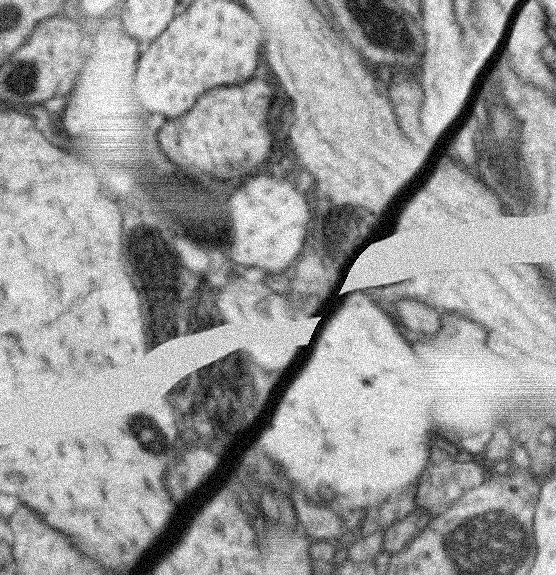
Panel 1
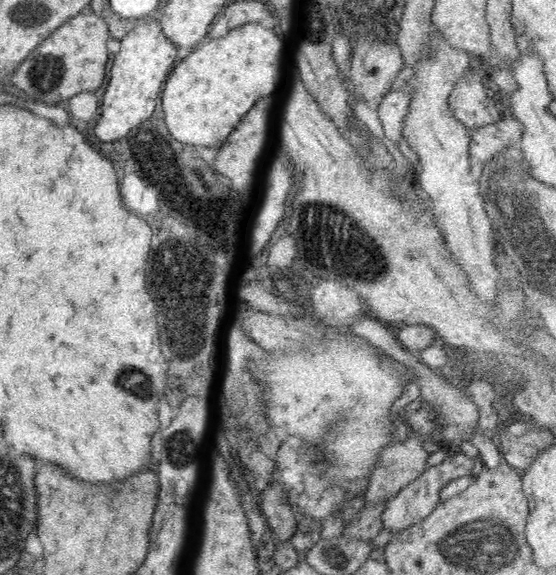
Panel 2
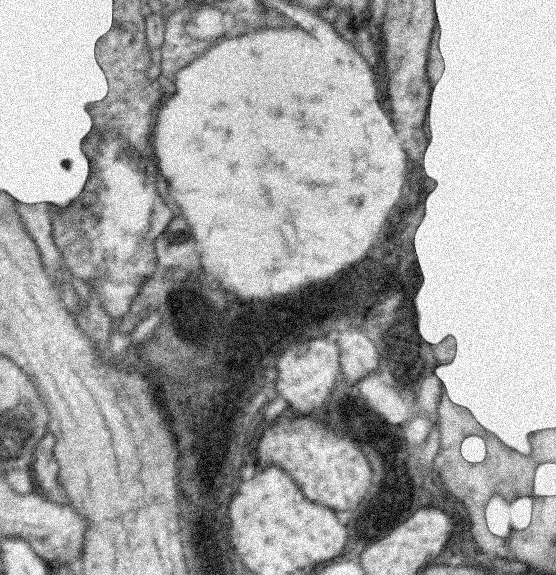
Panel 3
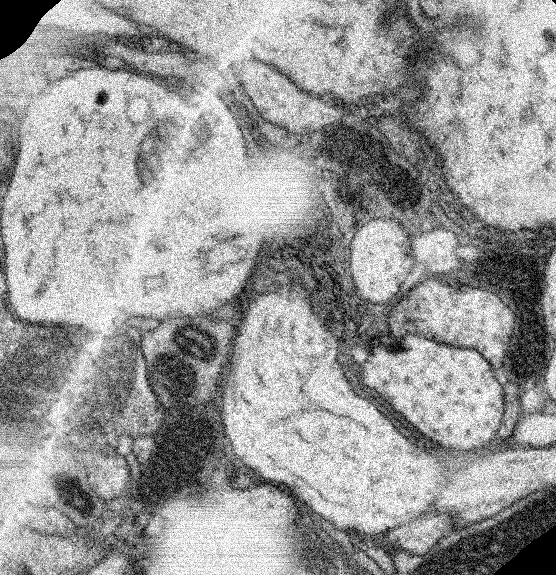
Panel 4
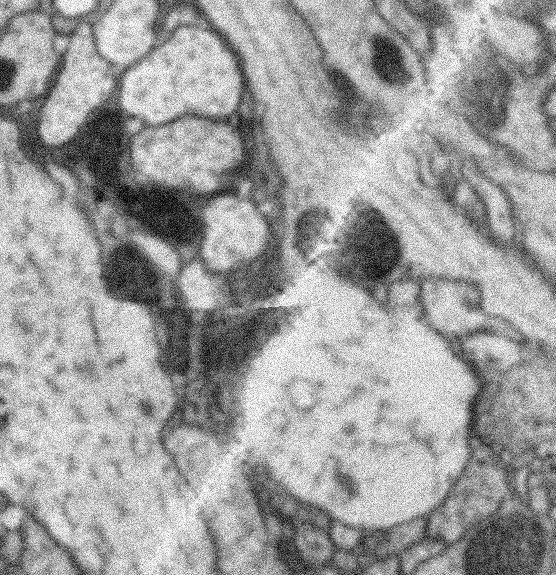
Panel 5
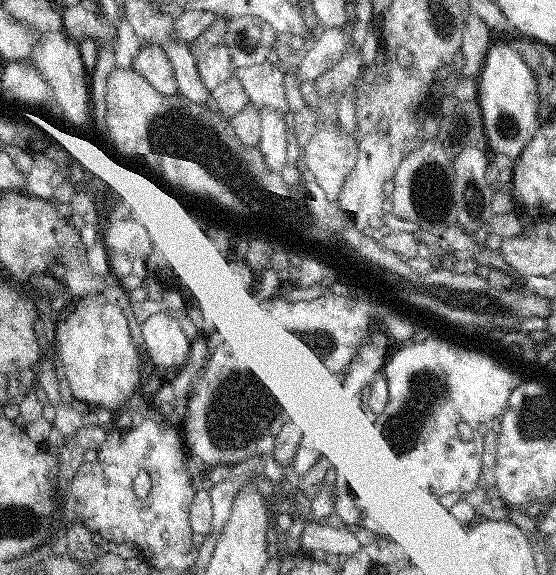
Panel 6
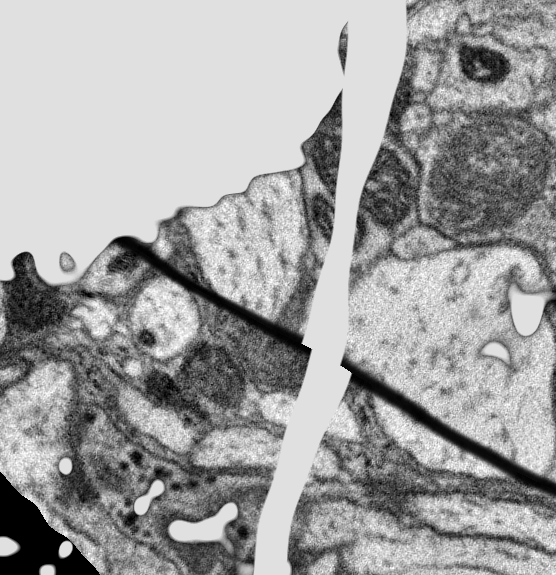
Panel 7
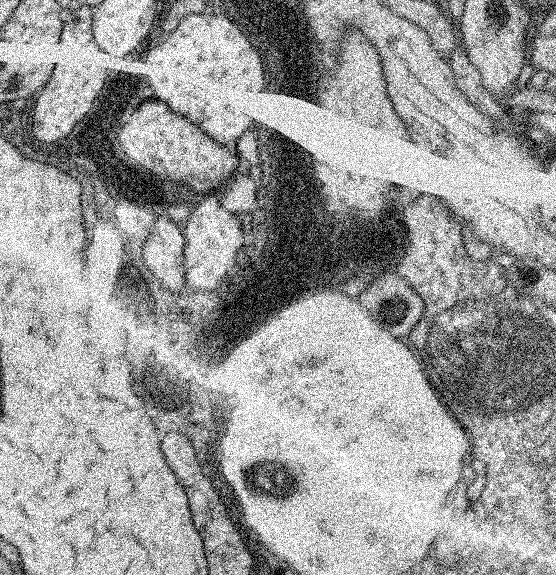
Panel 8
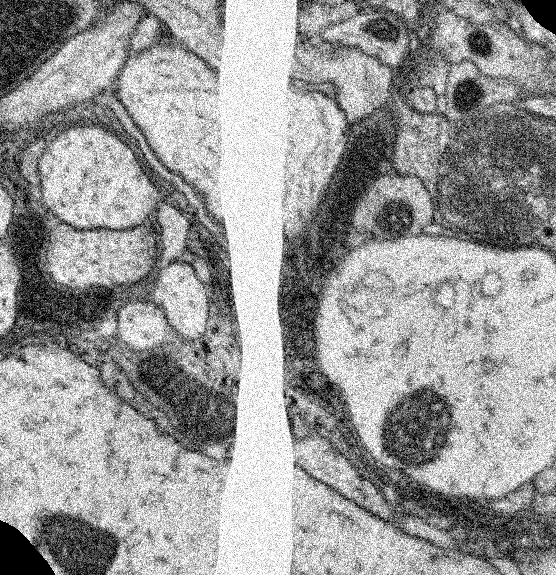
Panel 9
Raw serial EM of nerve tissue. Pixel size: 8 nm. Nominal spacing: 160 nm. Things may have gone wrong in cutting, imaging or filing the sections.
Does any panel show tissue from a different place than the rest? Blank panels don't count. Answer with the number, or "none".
6

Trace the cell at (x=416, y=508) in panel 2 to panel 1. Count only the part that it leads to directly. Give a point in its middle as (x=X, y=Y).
(x=395, y=537)

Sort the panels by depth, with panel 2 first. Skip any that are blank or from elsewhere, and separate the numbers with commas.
2, 1, 5, 3, 8, 9, 4, 7

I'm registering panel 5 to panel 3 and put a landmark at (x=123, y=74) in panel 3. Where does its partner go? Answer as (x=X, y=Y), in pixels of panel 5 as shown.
(x=537, y=439)

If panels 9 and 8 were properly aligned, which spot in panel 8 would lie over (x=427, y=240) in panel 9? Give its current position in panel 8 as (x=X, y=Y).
(x=394, y=345)

